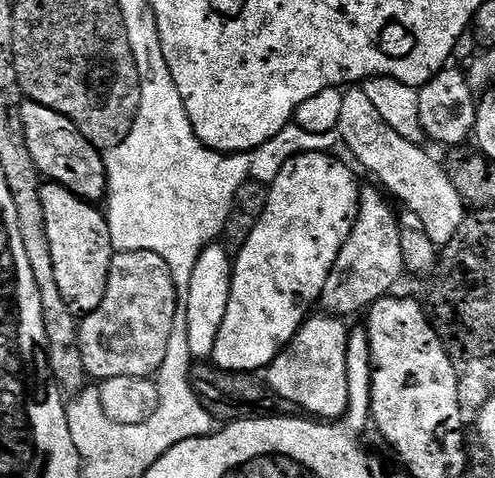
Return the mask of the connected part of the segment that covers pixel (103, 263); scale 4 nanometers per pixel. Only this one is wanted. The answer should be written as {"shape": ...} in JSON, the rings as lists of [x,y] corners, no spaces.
{"shape":[[[46,181],[41,188],[43,200],[43,220],[47,220],[47,240],[51,240],[51,261],[55,263],[55,284],[59,284],[59,292],[63,300],[74,315],[84,316],[95,312],[99,304],[103,304],[103,296],[107,292],[107,280],[111,260],[115,253],[111,232],[109,231],[109,219],[101,214],[92,202],[85,202],[75,192],[63,188],[58,182]]]}

